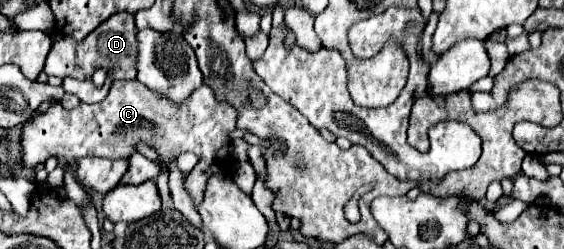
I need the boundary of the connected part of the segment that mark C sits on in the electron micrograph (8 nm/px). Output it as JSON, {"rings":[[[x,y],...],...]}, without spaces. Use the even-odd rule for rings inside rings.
{"rings":[[[115,79],[101,103],[81,103],[75,109],[65,109],[61,103],[53,103],[45,113],[35,113],[23,125],[19,167],[33,169],[37,163],[45,163],[49,157],[57,157],[67,163],[73,163],[81,157],[129,159],[131,153],[137,153],[135,145],[139,141],[153,147],[163,165],[169,165],[169,161],[177,155],[191,151],[199,157],[199,163],[185,175],[185,189],[195,205],[199,205],[211,175],[231,175],[231,157],[219,159],[217,151],[223,145],[229,145],[229,135],[237,129],[235,123],[237,109],[231,103],[219,103],[207,85],[195,89],[189,101],[183,107],[177,107],[149,91],[137,79]]]}

